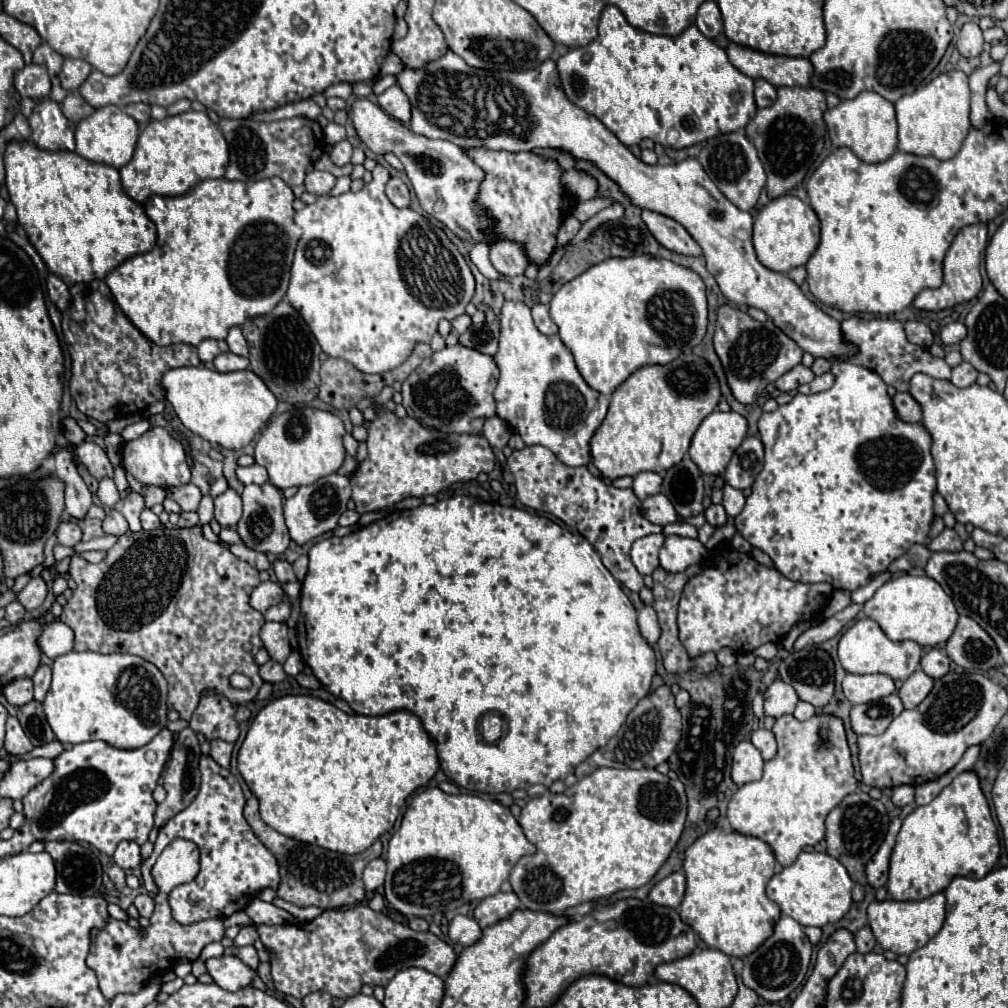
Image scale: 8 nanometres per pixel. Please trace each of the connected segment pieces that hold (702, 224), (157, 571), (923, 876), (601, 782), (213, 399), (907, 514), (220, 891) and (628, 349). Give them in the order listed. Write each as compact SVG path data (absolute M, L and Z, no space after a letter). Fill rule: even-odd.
M448 50L438 60L430 60L426 68L404 68L398 74L398 86L410 98L410 130L414 134L442 138L460 148L486 146L508 152L560 148L572 152L578 160L596 162L602 172L620 184L636 206L674 218L690 232L702 248L708 272L716 278L728 300L766 312L786 336L814 358L856 354L856 346L846 344L838 320L810 302L786 274L760 264L752 246L750 212L738 210L724 198L698 160L686 158L680 164L644 164L598 118L566 98L554 60L546 60L526 72L500 72L470 68L460 56Z
M194 526L126 532L98 564L90 564L72 552L70 574L78 586L60 616L76 634L74 650L92 650L100 654L124 652L152 662L168 680L168 708L176 710L184 720L190 720L204 690L214 690L232 704L248 704L262 686L254 654L262 648L258 634L266 620L248 604L252 590L260 584L258 570L220 544L208 542L200 530L200 526ZM234 672L246 674L252 680L252 688L232 688L228 678Z
M964 770L930 804L918 806L904 818L890 856L886 888L894 900L924 900L942 892L956 876L986 876L998 862L998 856L998 830L980 788L978 774Z
M596 768L592 774L584 776L582 780L578 780L574 786L566 788L566 792L562 794L542 794L534 800L530 800L524 808L522 814L518 818L518 824L522 826L522 830L526 832L526 838L536 846L536 854L532 856L524 856L518 860L518 864L514 866L514 870L510 872L510 884L514 894L520 898L522 906L526 906L528 910L534 912L548 912L548 914L562 914L566 908L590 902L590 900L598 900L598 898L606 898L612 896L620 890L630 890L630 888L640 888L644 884L648 884L654 874L658 872L658 868L666 862L668 854L672 852L672 848L676 846L682 830L684 830L684 820L686 820L686 794L684 788L678 780L670 780L668 776L660 774L658 770L652 768L642 768L642 770L616 770L616 768Z
M204 366L174 368L164 374L162 386L166 388L166 400L174 406L178 418L188 430L210 444L230 450L240 450L250 444L278 406L276 396L252 370L222 374Z
M848 360L836 362L836 382L830 390L808 394L808 396L796 394L792 402L778 406L774 412L764 412L758 420L758 430L760 430L760 440L764 442L764 450L766 450L764 468L756 476L756 482L752 484L752 494L746 498L746 506L736 518L736 528L754 548L764 550L772 558L776 570L782 572L786 578L796 580L796 582L828 582L834 588L844 588L852 592L868 584L870 574L882 574L890 566L890 562L900 558L912 544L930 542L928 530L934 518L932 496L936 490L936 470L934 470L934 462L930 456L932 438L922 422L910 424L898 418L892 398L886 392L884 380L876 372L870 372L870 368L862 368Z
M210 756L200 758L200 774L202 784L196 800L176 814L164 828L158 832L158 840L154 842L154 852L148 860L142 862L142 878L144 888L150 894L156 894L158 888L150 874L156 858L160 852L174 840L186 838L192 840L200 848L200 874L190 882L176 886L170 892L170 908L172 916L180 924L192 924L206 918L228 918L234 912L246 908L246 904L262 890L262 888L278 888L278 862L274 854L256 838L252 828L248 826L246 818L242 816L244 810L244 794L236 776L230 770L218 766Z
M652 256L608 258L566 282L550 302L550 318L558 326L560 340L572 352L578 372L590 388L606 396L638 368L646 364L668 364L686 348L698 346L706 334L706 316L706 286L702 278L694 270Z

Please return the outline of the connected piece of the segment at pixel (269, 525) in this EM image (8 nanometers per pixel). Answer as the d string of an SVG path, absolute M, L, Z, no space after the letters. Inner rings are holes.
M270 482L266 484L248 484L244 486L242 492L242 502L244 502L244 514L238 522L238 534L242 536L244 544L252 550L264 552L264 554L282 554L288 544L290 544L290 534L288 528L284 524L284 516L282 516L282 504L272 506L272 500L282 500L282 494L276 486L272 486Z

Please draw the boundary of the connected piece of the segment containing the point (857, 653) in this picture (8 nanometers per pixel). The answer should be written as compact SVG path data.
M862 618L854 622L838 642L838 660L842 668L850 674L888 674L894 680L906 680L918 666L922 658L922 648L916 642L892 642L886 638L882 628L870 620Z

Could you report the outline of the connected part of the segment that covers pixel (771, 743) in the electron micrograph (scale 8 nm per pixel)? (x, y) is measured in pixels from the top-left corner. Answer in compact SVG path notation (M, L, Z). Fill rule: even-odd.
M758 728L752 732L752 744L760 750L764 760L772 760L776 756L776 738L770 730Z

